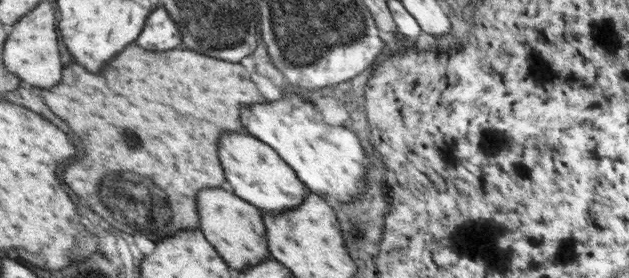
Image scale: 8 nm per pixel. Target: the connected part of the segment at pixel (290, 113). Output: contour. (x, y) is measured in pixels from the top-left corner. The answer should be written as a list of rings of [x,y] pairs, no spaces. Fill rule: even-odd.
[[[283,94],[281,99],[244,108],[244,126],[248,132],[275,148],[313,193],[352,204],[364,188],[366,166],[360,162],[364,152],[350,130],[326,122],[319,105],[306,102],[298,94]]]

